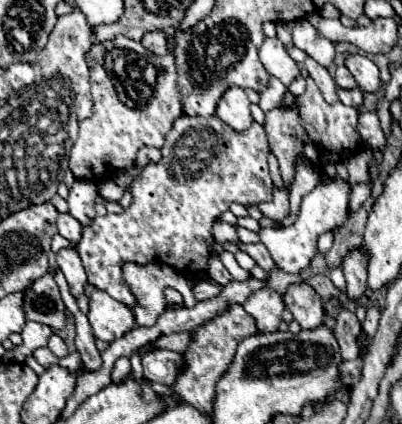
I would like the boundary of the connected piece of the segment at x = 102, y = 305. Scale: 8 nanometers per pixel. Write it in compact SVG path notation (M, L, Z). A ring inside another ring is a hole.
M92 287L88 299L90 299L88 321L92 325L96 339L110 343L136 327L132 309L116 299L112 299L106 291Z

